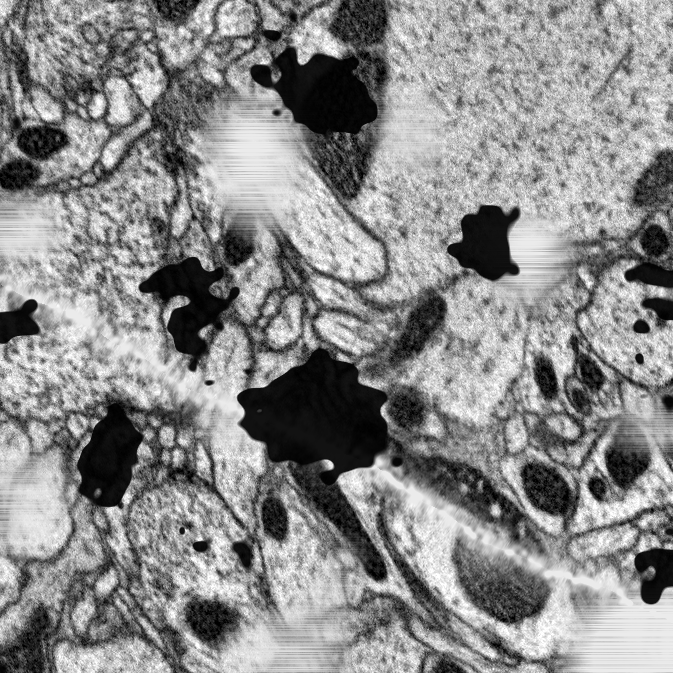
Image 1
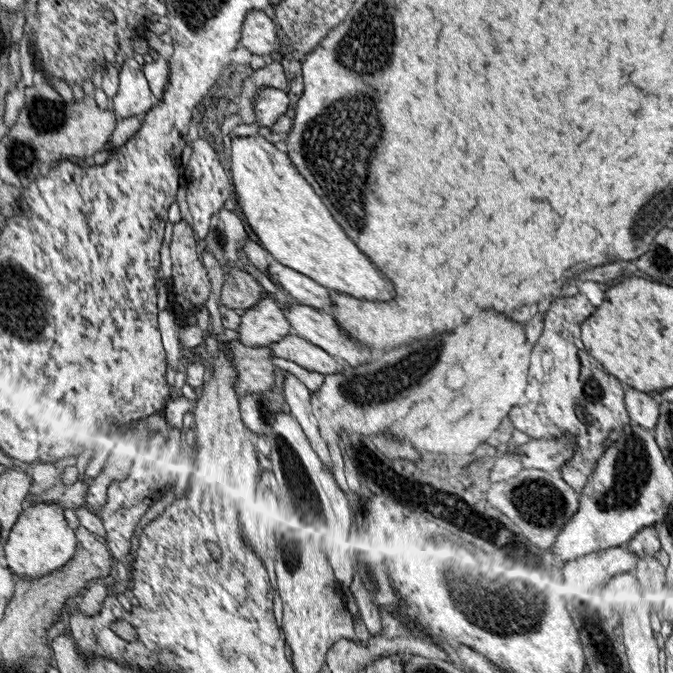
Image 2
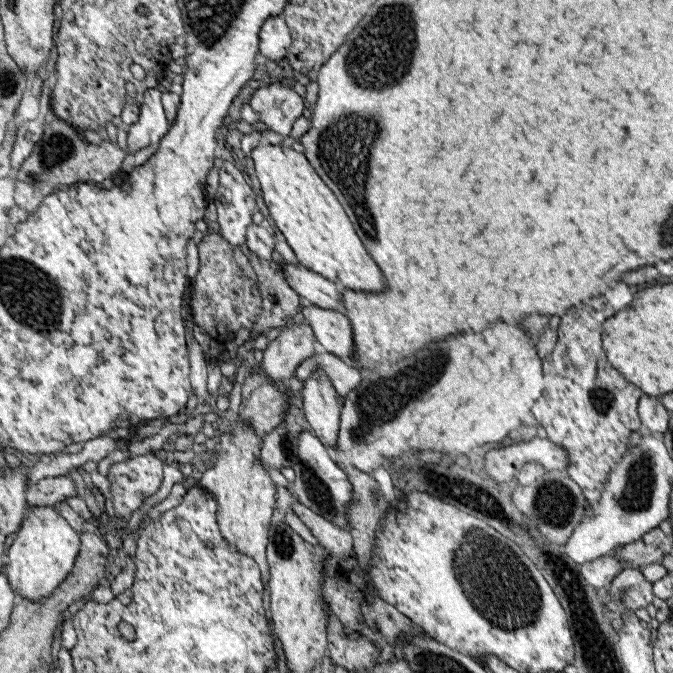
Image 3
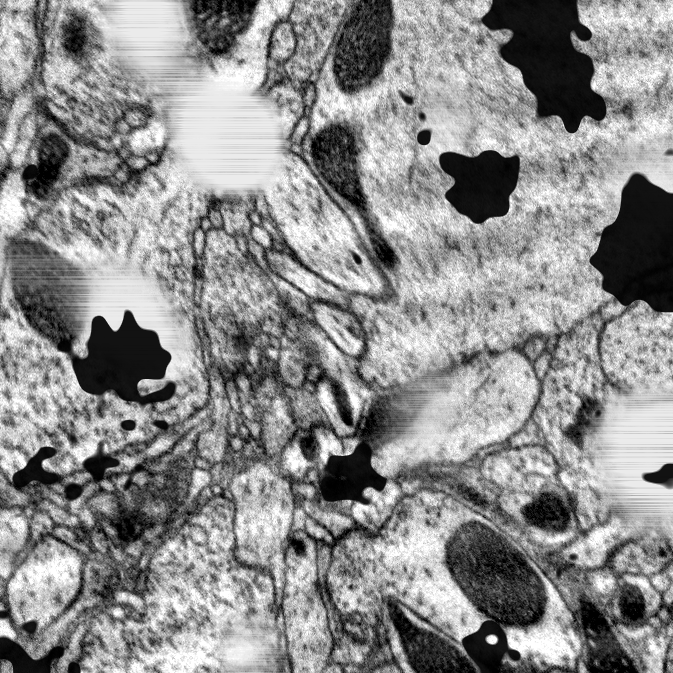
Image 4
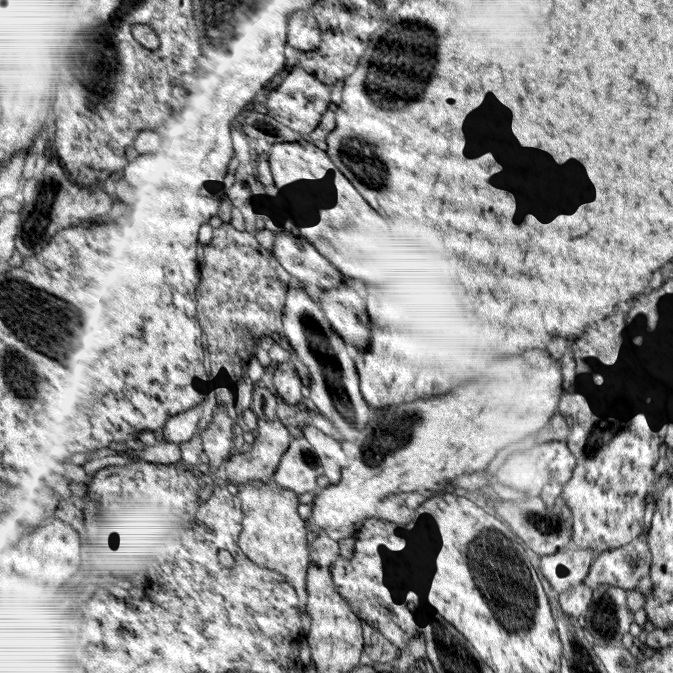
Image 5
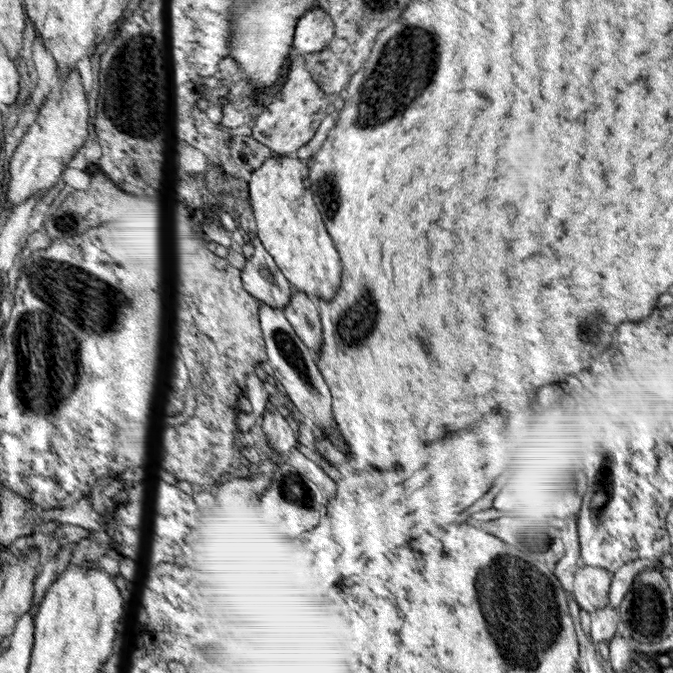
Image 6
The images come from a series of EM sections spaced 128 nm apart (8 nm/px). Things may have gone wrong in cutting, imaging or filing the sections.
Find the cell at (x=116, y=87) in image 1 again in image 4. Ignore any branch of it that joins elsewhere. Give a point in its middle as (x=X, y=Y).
(x=152, y=139)

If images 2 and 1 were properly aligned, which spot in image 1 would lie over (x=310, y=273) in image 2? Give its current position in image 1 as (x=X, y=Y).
(x=329, y=270)

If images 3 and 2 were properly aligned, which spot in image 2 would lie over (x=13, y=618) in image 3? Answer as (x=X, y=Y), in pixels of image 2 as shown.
(x=12, y=613)

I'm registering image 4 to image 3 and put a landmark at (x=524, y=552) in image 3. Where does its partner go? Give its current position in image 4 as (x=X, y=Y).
(x=520, y=545)

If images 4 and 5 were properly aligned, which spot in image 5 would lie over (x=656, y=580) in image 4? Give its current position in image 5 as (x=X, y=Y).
(x=628, y=588)

